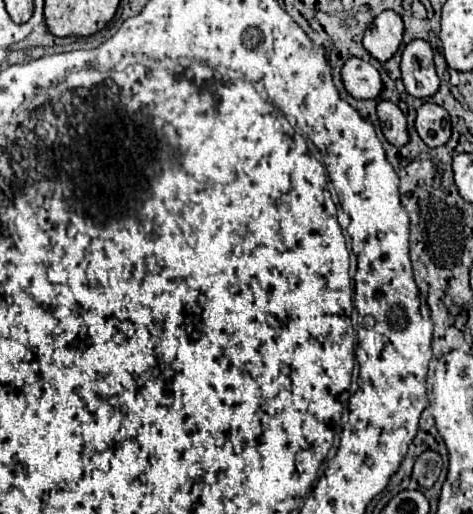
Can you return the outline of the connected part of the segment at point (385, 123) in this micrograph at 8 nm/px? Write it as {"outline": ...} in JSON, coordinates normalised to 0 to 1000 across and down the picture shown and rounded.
{"outline":[[[818,195],[801,198],[797,226],[801,226],[801,241],[805,241],[814,268],[831,284],[852,284],[865,268],[860,265],[860,233],[856,233],[856,222],[839,210],[839,202],[818,198]]]}

